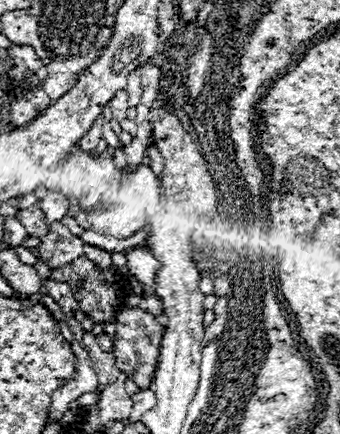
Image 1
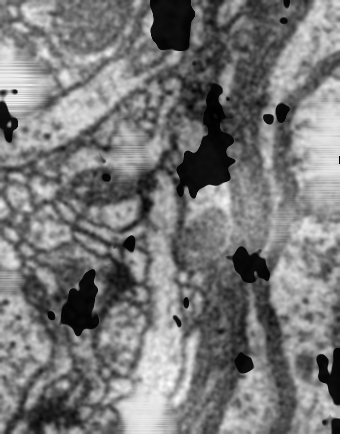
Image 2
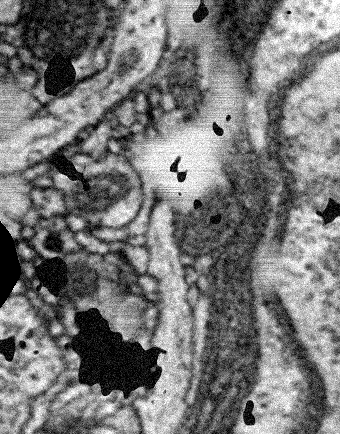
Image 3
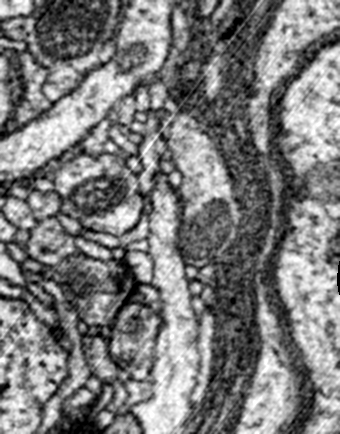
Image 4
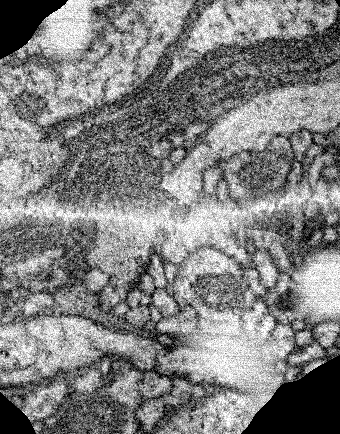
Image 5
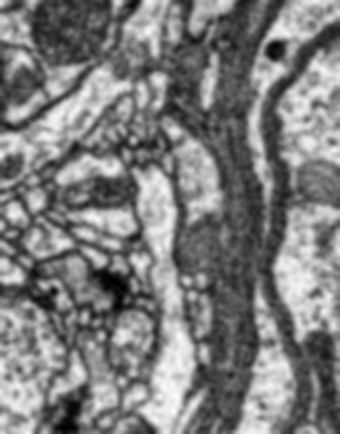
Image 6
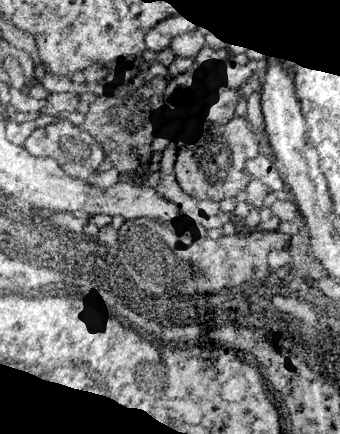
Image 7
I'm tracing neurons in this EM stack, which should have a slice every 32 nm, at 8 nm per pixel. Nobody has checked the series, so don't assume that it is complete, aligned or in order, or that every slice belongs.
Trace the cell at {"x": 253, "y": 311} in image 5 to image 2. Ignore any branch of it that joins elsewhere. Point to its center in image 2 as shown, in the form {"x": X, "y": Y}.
{"x": 45, "y": 191}

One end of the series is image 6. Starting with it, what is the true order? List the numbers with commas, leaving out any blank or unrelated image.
6, 1, 2, 4, 3, 7, 5

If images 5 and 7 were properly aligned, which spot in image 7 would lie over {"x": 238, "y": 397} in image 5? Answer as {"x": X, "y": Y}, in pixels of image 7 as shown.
{"x": 295, "y": 80}

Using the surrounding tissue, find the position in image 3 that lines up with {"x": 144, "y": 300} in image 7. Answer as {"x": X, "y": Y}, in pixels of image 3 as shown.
{"x": 253, "y": 216}

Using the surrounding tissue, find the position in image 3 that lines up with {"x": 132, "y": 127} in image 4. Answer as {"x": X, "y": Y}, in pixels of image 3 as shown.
{"x": 133, "y": 128}

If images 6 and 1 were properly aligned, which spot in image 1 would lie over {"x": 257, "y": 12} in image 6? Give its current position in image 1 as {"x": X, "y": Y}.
{"x": 250, "y": 3}

